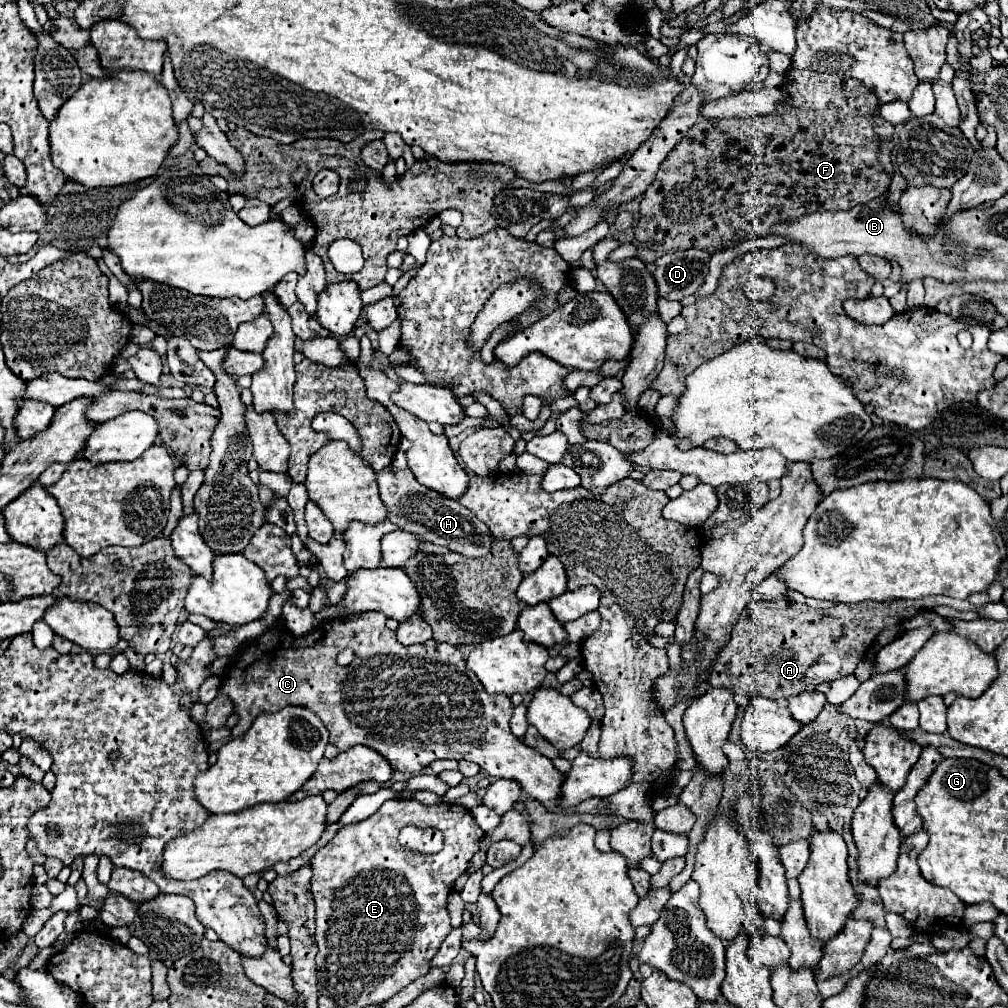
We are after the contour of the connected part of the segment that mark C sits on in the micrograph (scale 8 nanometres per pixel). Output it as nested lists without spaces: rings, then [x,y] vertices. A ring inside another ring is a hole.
[[[369,611],[355,621],[331,619],[303,637],[293,637],[287,627],[275,625],[273,631],[255,639],[257,643],[243,645],[243,651],[235,655],[229,677],[221,687],[221,691],[227,691],[235,703],[235,713],[239,715],[239,723],[231,729],[233,737],[241,737],[261,713],[275,713],[287,705],[301,705],[311,709],[323,721],[329,731],[329,743],[339,751],[347,751],[355,745],[367,745],[385,755],[395,771],[403,773],[417,773],[437,759],[467,759],[477,763],[489,777],[503,777],[521,783],[523,791],[543,803],[549,811],[563,811],[559,809],[563,775],[547,757],[527,747],[521,739],[515,739],[509,727],[509,719],[513,715],[509,697],[489,695],[475,673],[467,669],[463,653],[457,647],[437,643],[435,639],[427,641],[427,645],[403,647],[395,639],[395,631],[391,631],[385,621],[387,617],[383,613]],[[345,647],[355,651],[355,661],[349,667],[339,667],[335,659]]]

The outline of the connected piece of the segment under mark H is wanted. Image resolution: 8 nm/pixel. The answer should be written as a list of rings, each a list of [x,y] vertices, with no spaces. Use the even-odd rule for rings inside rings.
[[[389,467],[383,473],[377,473],[379,481],[379,493],[383,503],[389,509],[389,521],[399,525],[403,531],[415,533],[421,539],[447,547],[453,553],[459,553],[469,559],[485,557],[491,551],[493,535],[487,529],[487,525],[479,519],[471,517],[471,511],[467,511],[459,501],[443,499],[441,495],[435,495],[435,491],[427,491],[409,469],[397,471],[395,467]]]

